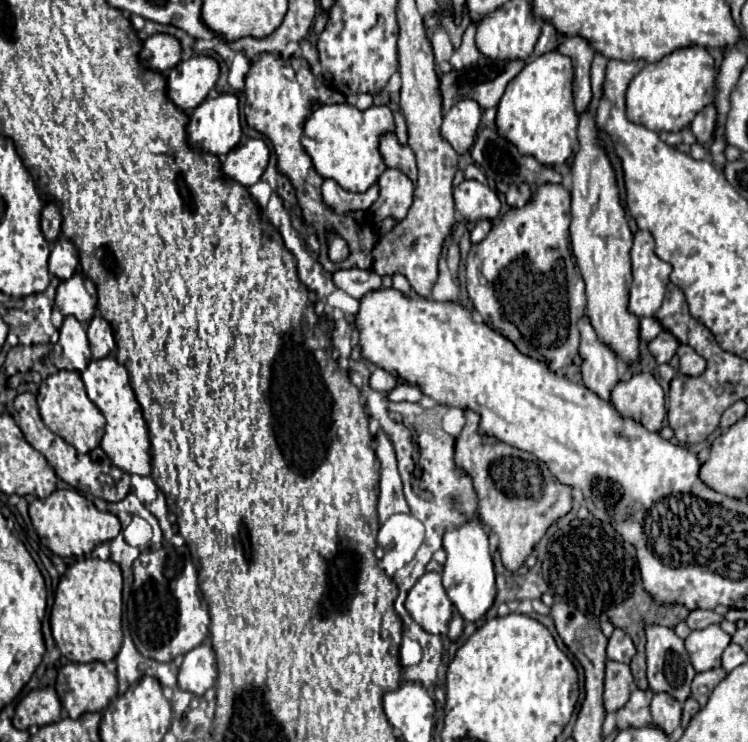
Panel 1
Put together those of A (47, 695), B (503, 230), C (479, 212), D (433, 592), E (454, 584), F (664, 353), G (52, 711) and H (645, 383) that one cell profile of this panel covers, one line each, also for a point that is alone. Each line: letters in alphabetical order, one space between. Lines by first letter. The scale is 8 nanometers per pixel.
A G
B
C
D
E
F
H

